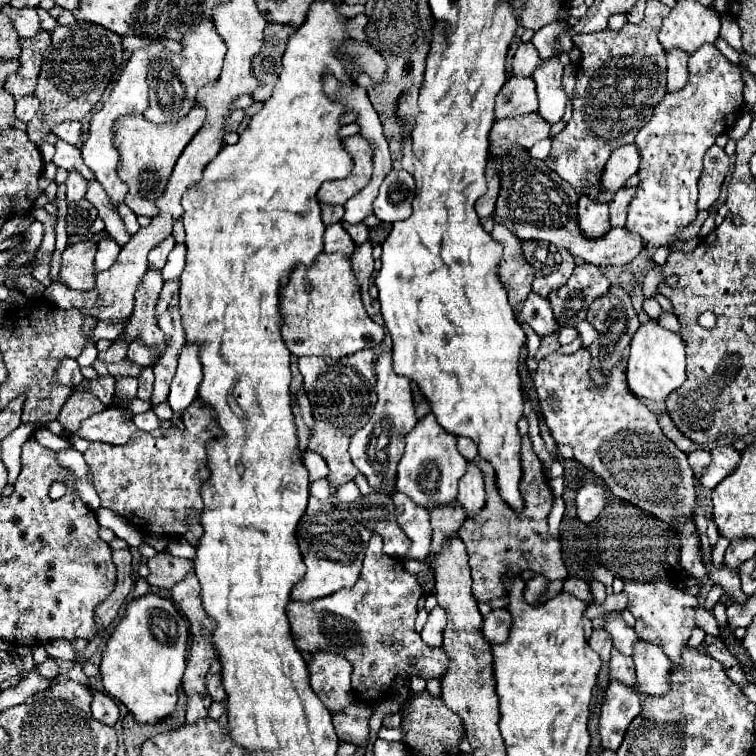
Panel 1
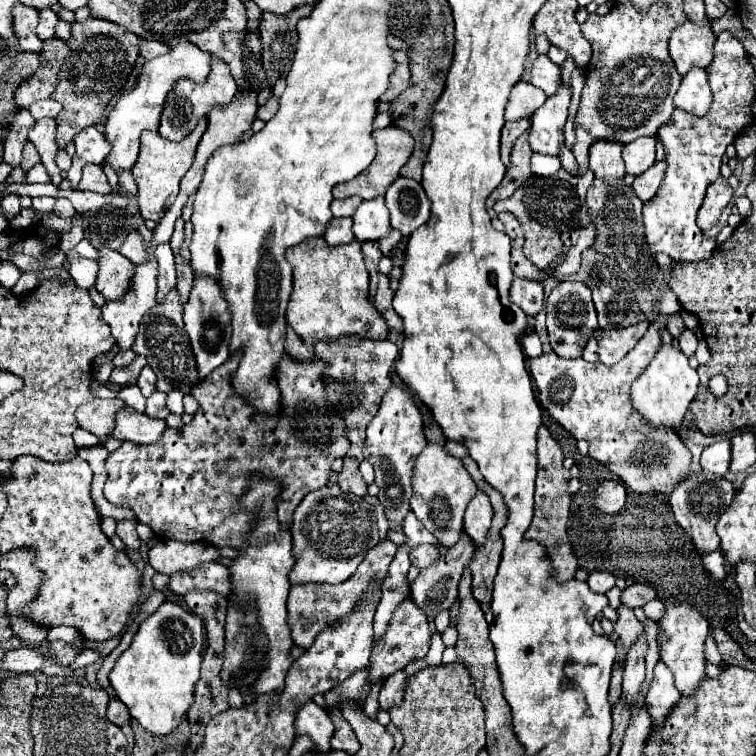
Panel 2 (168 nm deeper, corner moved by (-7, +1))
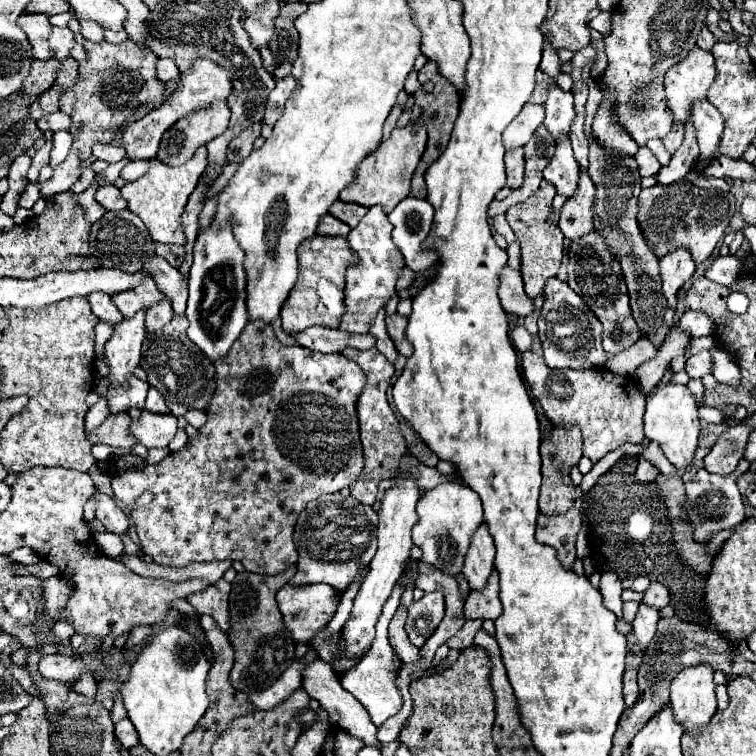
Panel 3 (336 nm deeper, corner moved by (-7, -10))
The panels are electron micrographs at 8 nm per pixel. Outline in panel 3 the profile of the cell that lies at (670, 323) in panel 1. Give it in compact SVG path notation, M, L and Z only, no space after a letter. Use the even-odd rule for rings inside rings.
M702 350L686 360L686 372L690 378L702 378L704 374L712 372L712 354L708 350Z

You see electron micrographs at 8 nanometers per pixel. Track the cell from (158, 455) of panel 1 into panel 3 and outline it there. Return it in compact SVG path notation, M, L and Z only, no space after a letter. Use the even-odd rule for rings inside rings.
M254 320L248 322L238 340L232 344L228 354L220 360L216 360L216 394L212 402L206 408L208 422L200 428L200 436L196 442L188 442L180 452L170 452L162 462L158 464L148 464L142 470L128 470L112 478L112 492L114 498L130 508L132 520L136 524L138 536L140 536L140 546L146 554L154 558L156 564L160 566L174 566L174 568L184 568L190 562L212 562L212 560L240 560L248 572L254 574L280 574L288 566L296 564L298 552L292 540L294 524L298 514L306 508L306 504L322 494L332 494L340 492L342 488L354 484L362 470L364 470L364 454L362 454L362 444L360 444L360 430L358 430L358 414L356 414L356 402L358 396L366 384L366 376L362 368L344 358L342 354L320 354L302 346L284 346L278 342L274 336L274 330L270 324L264 320ZM142 492L152 492L152 502L146 506L134 506L136 500L142 496Z

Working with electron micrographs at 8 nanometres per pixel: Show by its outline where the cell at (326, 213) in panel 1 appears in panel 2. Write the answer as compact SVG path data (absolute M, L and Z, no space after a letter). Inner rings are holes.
M360 197L334 199L334 201L332 201L332 213L334 213L334 217L350 217L350 215L356 211L356 207L358 207L360 201L362 201Z

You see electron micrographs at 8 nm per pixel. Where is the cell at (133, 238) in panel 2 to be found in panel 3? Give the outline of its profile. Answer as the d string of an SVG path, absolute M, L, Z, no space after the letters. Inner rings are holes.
M154 256L152 260L148 260L144 264L144 270L148 270L154 276L160 292L166 298L170 298L174 314L184 314L186 312L186 296L188 296L188 280L180 274L180 270L170 266L160 256Z

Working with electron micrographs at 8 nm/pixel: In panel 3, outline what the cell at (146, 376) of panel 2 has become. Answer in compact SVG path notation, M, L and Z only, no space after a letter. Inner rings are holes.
M138 312L134 318L130 320L122 320L122 324L118 324L114 328L112 338L106 342L106 362L108 362L108 374L104 376L104 380L108 382L108 392L106 392L106 402L110 410L128 410L128 408L144 408L144 400L146 400L146 392L150 388L148 382L142 382L134 376L134 370L140 364L140 348L142 348L142 340L144 340L144 316L146 312Z

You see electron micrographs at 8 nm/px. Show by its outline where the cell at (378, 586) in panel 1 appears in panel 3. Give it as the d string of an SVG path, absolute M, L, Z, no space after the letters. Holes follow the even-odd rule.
M328 584L282 586L276 594L276 602L284 616L284 624L290 628L296 642L308 644L312 636L332 620L338 608L334 594L334 588Z

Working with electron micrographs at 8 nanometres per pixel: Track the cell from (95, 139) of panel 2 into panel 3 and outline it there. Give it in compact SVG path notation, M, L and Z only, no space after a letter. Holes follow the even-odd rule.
M96 144L92 156L102 158L102 160L106 160L110 164L110 162L120 162L122 158L126 158L126 150L116 146L116 144Z

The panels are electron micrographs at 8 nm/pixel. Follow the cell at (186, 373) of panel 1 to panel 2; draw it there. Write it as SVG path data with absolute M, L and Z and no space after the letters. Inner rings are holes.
M196 277L190 301L184 309L184 325L196 357L198 381L202 381L228 359L230 343L230 313L226 313L226 301L222 301L222 293L218 293L218 285L214 285L214 281L206 281L206 277Z

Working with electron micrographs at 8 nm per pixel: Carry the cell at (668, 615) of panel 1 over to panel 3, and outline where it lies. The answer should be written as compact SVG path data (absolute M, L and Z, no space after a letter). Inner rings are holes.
M708 664L684 668L670 686L672 716L684 732L698 736L716 712L716 684Z

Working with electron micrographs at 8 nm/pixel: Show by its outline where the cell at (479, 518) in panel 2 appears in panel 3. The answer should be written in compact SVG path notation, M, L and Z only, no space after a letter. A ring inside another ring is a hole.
M482 524L482 528L478 528L478 532L474 534L470 552L466 554L462 568L470 590L482 590L486 586L486 580L494 570L494 552L494 540L488 534L486 524Z

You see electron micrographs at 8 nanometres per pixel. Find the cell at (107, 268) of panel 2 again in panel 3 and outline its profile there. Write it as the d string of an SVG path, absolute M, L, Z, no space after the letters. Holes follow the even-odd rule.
M144 280L138 288L112 296L112 302L118 306L124 318L132 318L136 312L148 310L162 300L164 300L164 294L158 290L154 280Z

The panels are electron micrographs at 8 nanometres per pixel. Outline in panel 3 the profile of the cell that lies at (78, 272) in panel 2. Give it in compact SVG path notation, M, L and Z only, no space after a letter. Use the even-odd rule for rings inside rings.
M94 292L94 294L88 296L88 300L90 300L92 310L96 312L96 316L98 316L100 320L108 322L110 326L118 326L118 324L124 320L124 318L120 316L120 310L114 306L114 302L112 302L110 296L106 296L106 294L102 294L102 292Z

